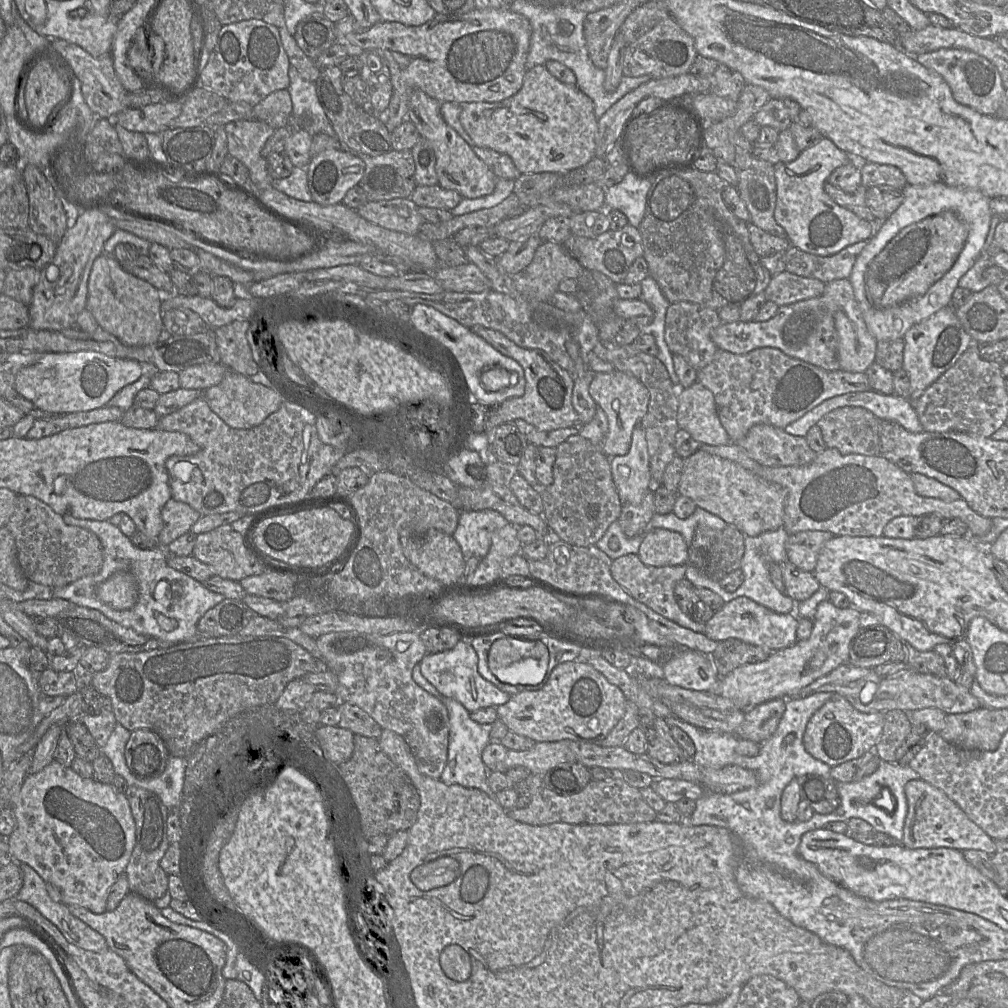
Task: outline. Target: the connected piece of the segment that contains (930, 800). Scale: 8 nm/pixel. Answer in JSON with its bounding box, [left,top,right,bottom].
[902,779,996,855]

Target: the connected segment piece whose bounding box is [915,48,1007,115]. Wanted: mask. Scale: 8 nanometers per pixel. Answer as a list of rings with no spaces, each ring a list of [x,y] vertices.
[[[942,48],[915,57],[924,67],[937,72],[948,83],[953,98],[984,115],[995,115],[1007,90],[997,68],[986,58],[965,49]]]

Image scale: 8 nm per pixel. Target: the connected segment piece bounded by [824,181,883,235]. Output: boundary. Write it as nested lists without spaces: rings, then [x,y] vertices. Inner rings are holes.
[[[826,181],[824,183],[824,190],[836,204],[850,210],[858,217],[871,222],[872,235],[878,232],[879,223],[882,223],[883,221],[875,218],[867,207],[865,197],[867,188],[862,184],[854,192],[847,193]]]

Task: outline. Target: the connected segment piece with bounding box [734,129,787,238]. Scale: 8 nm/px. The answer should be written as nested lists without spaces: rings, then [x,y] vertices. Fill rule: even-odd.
[[[741,129],[735,134],[734,146],[734,169],[738,178],[737,191],[750,214],[750,222],[773,236],[787,238],[785,230],[776,222],[774,217],[776,207],[776,180],[774,165],[753,156],[753,144],[744,138],[741,133]]]

